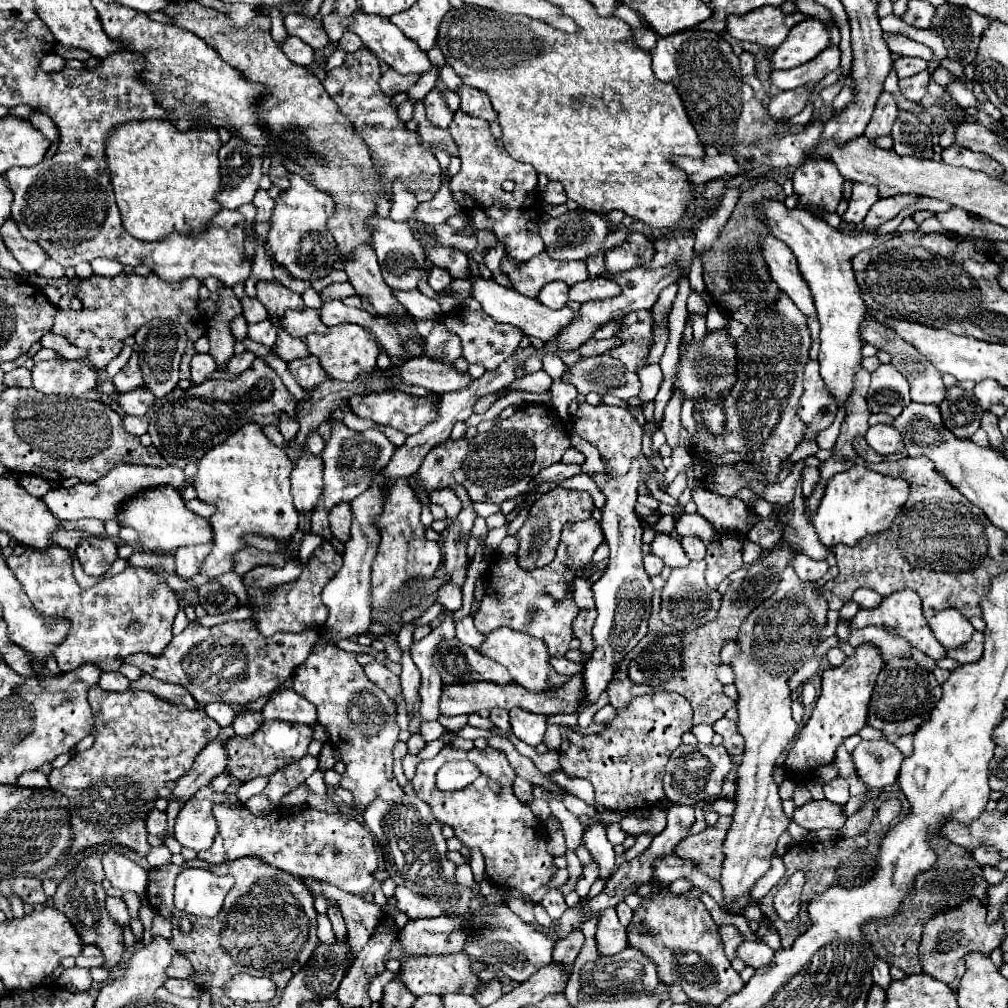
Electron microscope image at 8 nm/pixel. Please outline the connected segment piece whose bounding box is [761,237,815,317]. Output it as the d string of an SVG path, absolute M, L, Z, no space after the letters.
M763 237L763 241L761 241L761 257L765 259L769 275L779 285L779 289L807 317L815 317L815 307L813 307L809 287L807 287L805 279L801 277L801 273L797 269L797 261L795 261L791 249L785 243L777 241L775 237Z

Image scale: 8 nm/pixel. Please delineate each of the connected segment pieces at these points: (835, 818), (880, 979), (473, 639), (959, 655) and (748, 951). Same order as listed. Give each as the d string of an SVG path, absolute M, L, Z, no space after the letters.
M809 801L803 807L795 809L793 821L809 831L819 831L823 827L843 829L847 815L843 805L833 805L831 801Z
M875 957L875 963L873 963L873 981L887 989L889 987L889 981L892 981L891 975L889 975L889 963L881 957Z
M471 615L455 621L455 629L457 629L457 639L459 639L461 643L465 643L465 645L469 645L469 647L473 647L473 649L479 649L481 641L483 641L483 635L475 629Z
M975 631L971 641L961 645L959 649L947 649L947 657L955 659L957 663L973 663L981 657L983 653L983 633Z
M743 941L739 947L737 947L737 957L743 959L749 967L753 969L761 969L761 967L767 967L773 957L775 957L775 951L771 947L767 947L765 943L753 943L753 941Z

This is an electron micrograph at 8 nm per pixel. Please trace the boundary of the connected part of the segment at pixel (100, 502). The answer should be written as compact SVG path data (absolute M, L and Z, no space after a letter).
M117 465L113 471L107 473L107 477L101 477L93 483L77 483L71 489L51 489L43 501L49 507L49 511L53 513L53 517L57 519L67 519L67 521L77 521L77 519L85 519L85 517L95 517L101 521L107 519L117 519L117 505L121 505L121 501L125 501L125 497L145 489L145 487L155 487L155 485L173 485L175 489L183 489L185 487L185 475L179 467L149 467L149 465Z

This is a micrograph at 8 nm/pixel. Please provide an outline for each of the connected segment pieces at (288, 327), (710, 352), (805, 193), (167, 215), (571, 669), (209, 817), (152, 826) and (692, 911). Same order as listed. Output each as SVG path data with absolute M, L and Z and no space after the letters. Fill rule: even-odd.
M319 309L285 311L285 315L281 317L281 325L295 339L305 339L309 333L325 333L327 331L327 327L319 319Z
M725 329L719 331L707 331L703 341L695 341L691 339L689 343L689 355L683 355L679 359L679 367L675 373L675 389L681 389L683 397L691 399L695 403L697 413L701 415L701 423L707 429L709 435L713 437L721 437L723 429L725 429L725 411L719 409L717 403L721 403L729 391L735 385L735 373L737 373L737 347L733 343L733 339Z
M809 157L793 173L793 187L799 193L799 209L819 207L825 211L835 211L843 199L841 187L845 179L833 161L819 157Z
M145 119L145 121L129 121L117 125L107 137L107 165L111 173L111 185L115 191L117 207L121 211L123 227L141 241L159 241L165 235L177 233L191 233L203 229L213 215L221 209L217 205L215 195L221 191L219 181L219 135L215 127L209 125L195 125L187 131L175 129L169 121L161 119Z
M565 657L563 659L551 659L551 665L557 669L557 673L561 673L561 675L575 675L577 671L581 671L583 667L579 665L579 663L573 663L573 661L567 661Z
M211 787L199 789L177 815L173 837L193 851L203 851L213 845L217 821L211 813L215 803L237 803L235 793L215 793Z
M151 809L151 811L147 813L145 825L147 825L147 831L149 831L151 835L161 835L161 833L165 833L165 829L167 829L167 815L165 815L163 811L159 811L159 809Z
M665 885L657 887L659 891L649 897L649 901L643 905L643 911L635 911L633 921L627 927L629 945L643 951L653 963L657 963L659 977L665 985L681 985L691 1001L717 1007L729 995L739 993L745 987L739 973L731 967L723 953L719 929L699 899L685 901L679 895L669 893ZM691 951L701 955L701 959L679 957Z

